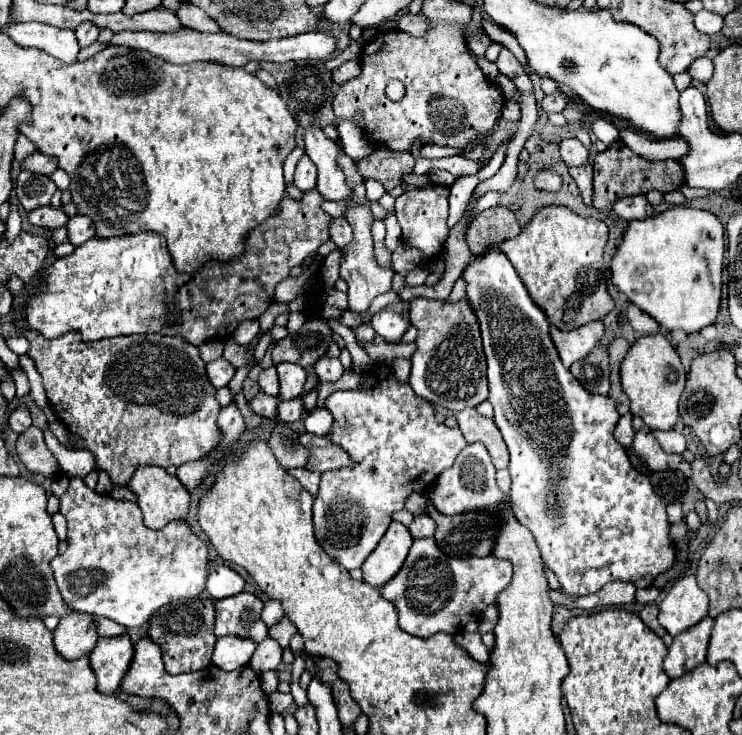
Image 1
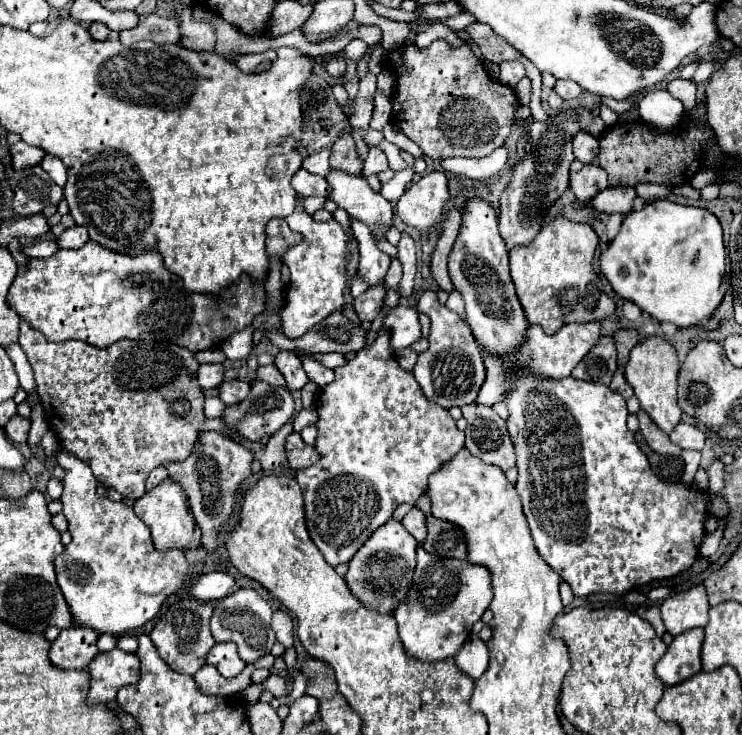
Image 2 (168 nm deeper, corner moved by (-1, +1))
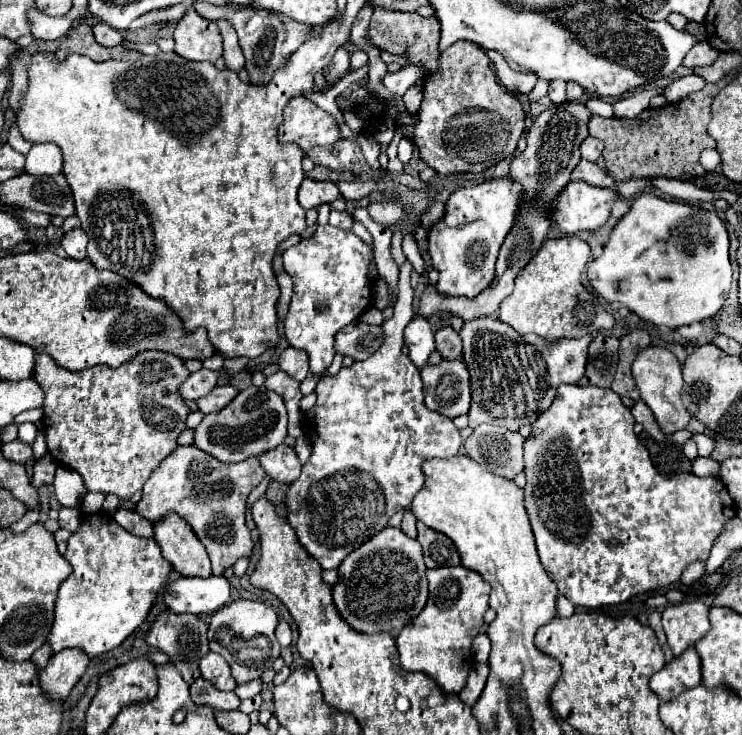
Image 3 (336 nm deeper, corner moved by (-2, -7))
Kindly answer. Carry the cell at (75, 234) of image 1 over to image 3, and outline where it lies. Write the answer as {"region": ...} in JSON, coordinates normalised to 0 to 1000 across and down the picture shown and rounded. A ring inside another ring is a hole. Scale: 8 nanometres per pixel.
{"region":[[[101,310],[101,313],[93,313],[85,318],[82,324],[82,335],[85,340],[90,343],[93,351],[98,354],[112,354],[117,346],[115,346],[115,335],[117,335],[117,321],[109,310]]]}

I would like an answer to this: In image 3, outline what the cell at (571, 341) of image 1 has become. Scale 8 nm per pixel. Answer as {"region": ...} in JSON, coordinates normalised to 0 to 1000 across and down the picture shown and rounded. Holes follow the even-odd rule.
{"region":[[[664,430],[627,438],[619,457],[624,463],[624,490],[635,512],[632,580],[673,577],[689,588],[699,588],[702,580],[718,577],[729,561],[737,561],[756,522],[778,522],[783,517],[791,495],[791,471],[796,468],[796,457],[753,465],[732,463],[724,454],[702,457]]]}

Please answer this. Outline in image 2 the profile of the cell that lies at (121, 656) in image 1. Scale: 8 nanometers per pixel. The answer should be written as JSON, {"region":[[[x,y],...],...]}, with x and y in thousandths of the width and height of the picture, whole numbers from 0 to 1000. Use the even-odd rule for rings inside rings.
{"region":[[[154,882],[148,887],[135,887],[124,895],[119,906],[124,917],[121,958],[146,958],[156,950],[159,939],[170,931],[183,931],[189,922],[189,898],[183,890]]]}

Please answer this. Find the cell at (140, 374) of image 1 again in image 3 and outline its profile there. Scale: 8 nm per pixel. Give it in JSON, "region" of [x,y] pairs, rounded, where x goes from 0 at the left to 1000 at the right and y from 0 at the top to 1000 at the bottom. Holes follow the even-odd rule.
{"region":[[[58,476],[47,484],[44,514],[61,533],[61,596],[66,618],[96,639],[104,639],[120,669],[155,672],[174,680],[201,653],[204,642],[214,637],[220,623],[239,610],[239,593],[249,585],[249,569],[255,563],[247,541],[239,533],[244,517],[255,512],[247,490],[225,479],[190,479],[177,493],[160,501],[125,498],[109,506],[93,506],[77,498]]]}

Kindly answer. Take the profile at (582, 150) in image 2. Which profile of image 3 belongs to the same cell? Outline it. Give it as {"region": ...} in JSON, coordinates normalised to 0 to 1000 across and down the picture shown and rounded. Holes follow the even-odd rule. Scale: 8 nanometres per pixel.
{"region":[[[794,185],[791,190],[786,190],[786,196],[783,196],[783,212],[786,212],[788,218],[802,220],[802,218],[810,212],[810,207],[813,207],[810,190],[805,190],[805,188],[799,188],[799,185]]]}

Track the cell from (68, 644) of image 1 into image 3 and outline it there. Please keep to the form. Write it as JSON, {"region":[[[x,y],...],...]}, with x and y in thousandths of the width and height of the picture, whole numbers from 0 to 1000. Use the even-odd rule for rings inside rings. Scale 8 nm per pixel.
{"region":[[[88,884],[69,893],[66,903],[53,914],[53,931],[63,950],[85,955],[96,936],[106,928],[120,906],[120,893],[109,884]]]}

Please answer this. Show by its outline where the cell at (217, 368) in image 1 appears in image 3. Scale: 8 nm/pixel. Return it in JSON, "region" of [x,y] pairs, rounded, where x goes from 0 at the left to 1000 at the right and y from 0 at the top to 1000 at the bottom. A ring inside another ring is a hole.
{"region":[[[271,501],[271,503],[255,509],[255,514],[241,528],[244,541],[247,544],[265,544],[265,541],[282,536],[282,528],[290,528],[292,514],[295,514],[295,506],[287,506],[279,501]]]}

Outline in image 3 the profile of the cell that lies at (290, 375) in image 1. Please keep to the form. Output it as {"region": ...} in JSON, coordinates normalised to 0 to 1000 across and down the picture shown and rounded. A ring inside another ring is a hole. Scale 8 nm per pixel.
{"region":[[[392,471],[379,479],[373,495],[381,506],[387,506],[403,520],[408,520],[408,514],[416,506],[416,484],[411,484],[411,479],[403,479],[400,473],[392,473]]]}

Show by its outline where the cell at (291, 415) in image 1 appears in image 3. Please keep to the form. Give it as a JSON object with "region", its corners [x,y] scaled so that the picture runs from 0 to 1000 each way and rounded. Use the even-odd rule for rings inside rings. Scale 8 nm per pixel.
{"region":[[[336,525],[325,531],[303,555],[287,563],[276,563],[271,577],[263,582],[260,607],[274,610],[298,629],[325,629],[338,620],[349,620],[365,610],[373,610],[387,593],[387,558],[376,536]]]}

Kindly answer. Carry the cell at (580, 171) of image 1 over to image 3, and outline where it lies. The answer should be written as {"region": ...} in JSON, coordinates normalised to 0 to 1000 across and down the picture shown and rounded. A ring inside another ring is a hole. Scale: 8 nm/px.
{"region":[[[783,218],[772,229],[770,245],[786,245],[796,253],[810,253],[810,256],[829,256],[829,245],[818,239],[818,234],[813,234],[802,220],[794,220],[794,218]]]}

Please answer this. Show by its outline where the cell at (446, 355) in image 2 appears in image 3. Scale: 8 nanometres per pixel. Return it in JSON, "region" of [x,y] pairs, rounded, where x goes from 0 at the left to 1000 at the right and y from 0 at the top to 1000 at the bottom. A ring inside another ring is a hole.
{"region":[[[624,487],[597,490],[589,498],[567,501],[573,550],[578,558],[592,561],[594,566],[613,569],[629,563],[635,547],[632,506],[624,495]]]}

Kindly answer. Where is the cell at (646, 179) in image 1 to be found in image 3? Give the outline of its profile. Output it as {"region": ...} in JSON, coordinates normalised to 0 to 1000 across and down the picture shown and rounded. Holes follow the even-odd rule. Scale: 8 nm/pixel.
{"region":[[[945,122],[915,139],[902,139],[896,141],[896,147],[867,150],[864,155],[875,155],[875,161],[840,163],[796,158],[794,182],[815,196],[813,215],[818,223],[818,234],[829,245],[880,239],[931,245],[950,237],[950,229],[942,220],[945,207],[953,201],[964,201],[964,190],[953,182],[953,169],[958,163],[958,136],[961,131]]]}

